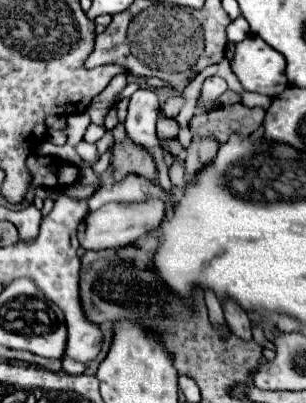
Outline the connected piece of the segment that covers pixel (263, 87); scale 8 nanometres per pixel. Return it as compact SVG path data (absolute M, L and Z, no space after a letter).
M247 36L237 44L231 68L249 92L275 98L289 86L283 54L275 52L269 44L263 44L259 36Z

